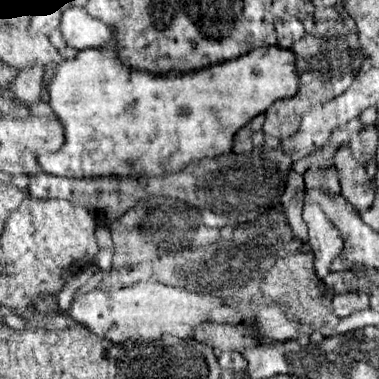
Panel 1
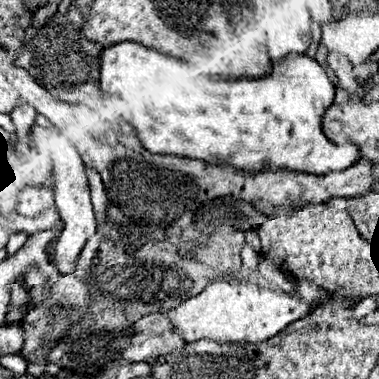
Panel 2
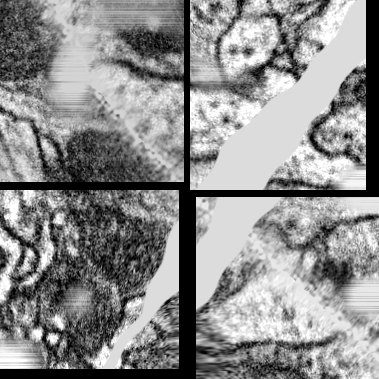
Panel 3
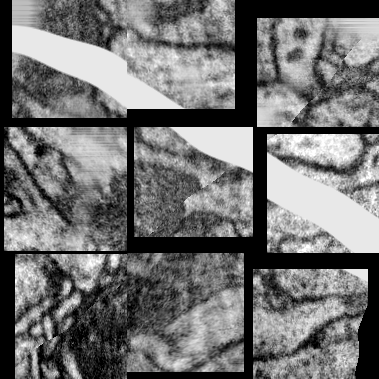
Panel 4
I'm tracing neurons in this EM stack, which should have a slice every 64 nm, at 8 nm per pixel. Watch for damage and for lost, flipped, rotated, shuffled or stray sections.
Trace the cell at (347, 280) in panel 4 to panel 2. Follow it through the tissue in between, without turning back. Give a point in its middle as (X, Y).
(319, 245)

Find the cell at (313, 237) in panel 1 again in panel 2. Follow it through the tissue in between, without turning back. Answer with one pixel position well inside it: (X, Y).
(71, 186)

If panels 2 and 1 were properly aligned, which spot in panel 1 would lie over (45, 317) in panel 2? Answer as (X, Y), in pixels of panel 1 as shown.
(307, 291)

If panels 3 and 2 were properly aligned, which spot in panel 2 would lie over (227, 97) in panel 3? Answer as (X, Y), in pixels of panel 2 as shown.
(276, 97)

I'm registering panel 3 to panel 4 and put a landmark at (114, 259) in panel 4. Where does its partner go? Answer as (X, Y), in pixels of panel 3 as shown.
(62, 213)

